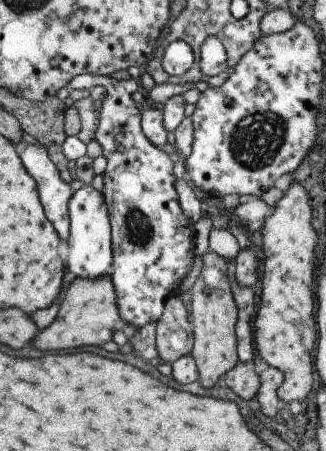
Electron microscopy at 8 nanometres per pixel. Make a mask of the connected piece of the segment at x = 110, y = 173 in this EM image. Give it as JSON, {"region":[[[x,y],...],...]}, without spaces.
{"region":[[[77,74],[75,78],[71,78],[67,83],[66,87],[71,87],[76,90],[90,89],[93,86],[102,86],[105,89],[104,97],[101,101],[100,110],[97,112],[98,124],[97,129],[94,133],[94,139],[97,141],[97,144],[101,146],[102,156],[106,160],[106,167],[102,173],[103,177],[103,187],[102,194],[104,203],[106,204],[106,209],[109,217],[110,224],[110,243],[112,246],[112,271],[109,274],[111,279],[114,293],[115,293],[115,302],[116,307],[118,308],[118,315],[121,320],[125,323],[135,325],[137,328],[141,328],[144,324],[150,323],[151,321],[155,322],[163,312],[165,302],[176,294],[179,285],[183,282],[185,276],[190,271],[193,262],[193,248],[192,248],[192,239],[193,239],[193,223],[183,215],[179,203],[177,202],[177,193],[175,193],[175,177],[171,172],[173,168],[173,163],[169,159],[167,153],[165,153],[158,146],[153,146],[149,140],[144,137],[143,131],[140,127],[140,111],[135,107],[133,99],[131,99],[130,94],[137,90],[140,90],[139,82],[134,81],[133,79],[129,80],[117,80],[112,77],[97,76],[97,74]]]}

